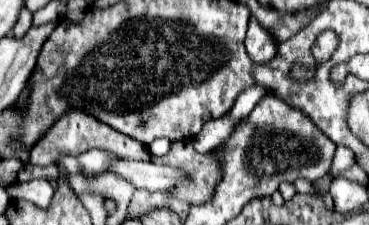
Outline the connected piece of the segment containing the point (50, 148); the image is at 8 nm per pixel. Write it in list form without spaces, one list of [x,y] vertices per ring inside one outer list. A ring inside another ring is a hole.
[[[68,110],[50,126],[50,130],[44,134],[44,138],[38,140],[36,146],[30,150],[28,164],[30,166],[50,166],[64,154],[76,156],[76,154],[88,152],[92,148],[108,150],[108,152],[114,152],[120,158],[130,158],[130,160],[148,160],[148,156],[150,156],[146,146],[142,146],[140,142],[116,132],[112,126],[102,124],[98,118],[94,118],[94,116],[86,114],[86,112],[80,112],[80,110],[72,110],[72,112]]]

